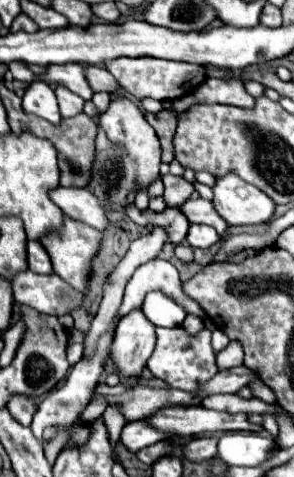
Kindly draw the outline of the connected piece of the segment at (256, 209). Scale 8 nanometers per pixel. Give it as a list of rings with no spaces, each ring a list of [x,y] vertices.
[[[234,173],[216,179],[212,191],[214,207],[228,225],[260,225],[274,213],[274,201]]]

